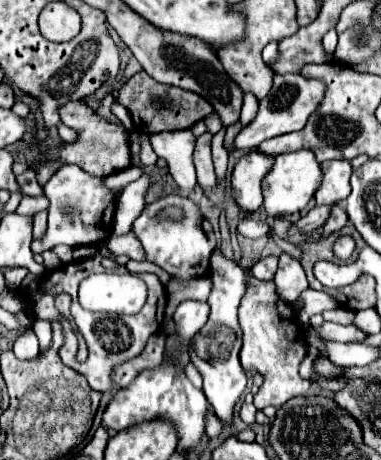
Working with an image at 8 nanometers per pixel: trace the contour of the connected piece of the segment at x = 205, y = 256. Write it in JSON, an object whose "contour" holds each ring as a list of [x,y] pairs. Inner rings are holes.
{"contour":[[[168,194],[152,204],[146,204],[144,212],[134,220],[132,230],[146,250],[146,260],[164,268],[172,278],[192,280],[192,278],[202,278],[210,274],[210,256],[216,248],[216,238],[214,238],[210,222],[200,214],[198,206],[192,200],[182,198],[178,194]],[[170,206],[180,208],[184,218],[164,220],[162,212]]]}

